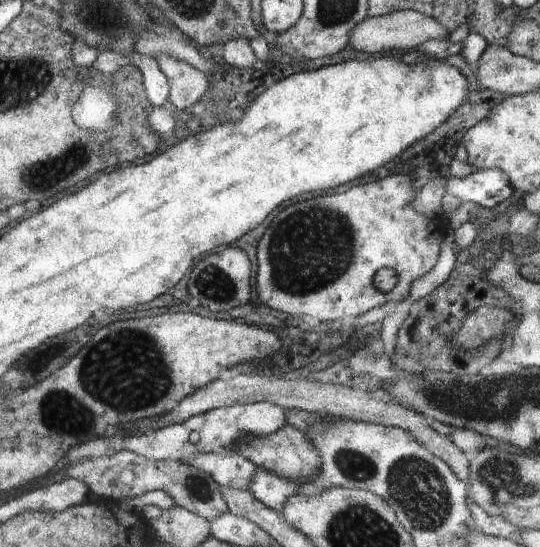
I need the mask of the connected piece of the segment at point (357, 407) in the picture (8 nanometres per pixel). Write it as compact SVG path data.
M243 362L238 366L229 366L215 382L209 386L201 386L197 392L183 398L183 402L175 408L175 412L169 412L167 416L159 420L147 420L143 426L143 432L163 429L167 424L173 422L186 422L192 417L210 412L221 407L231 407L237 404L246 403L273 403L280 405L281 409L297 408L307 412L317 413L322 416L341 416L357 420L357 422L369 422L374 424L383 424L383 426L400 427L407 430L411 436L414 436L419 443L426 446L435 456L443 459L458 475L460 479L467 484L469 480L469 465L471 456L463 452L447 435L435 432L428 419L416 413L408 407L399 404L387 404L381 400L373 398L369 392L363 392L350 388L349 384L323 384L319 381L309 378L304 380L279 380L271 379L269 376L259 376L259 374L245 374L243 372Z

